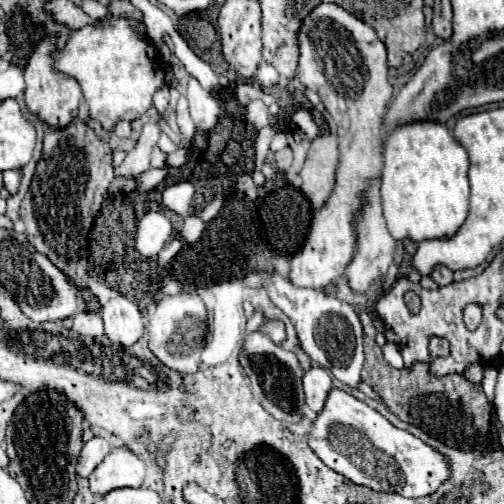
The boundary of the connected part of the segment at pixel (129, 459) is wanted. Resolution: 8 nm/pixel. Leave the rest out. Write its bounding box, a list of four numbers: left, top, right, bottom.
[90,448,144,496]

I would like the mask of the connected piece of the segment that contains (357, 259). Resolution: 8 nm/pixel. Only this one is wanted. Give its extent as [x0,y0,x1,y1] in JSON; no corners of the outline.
[344,182,394,292]

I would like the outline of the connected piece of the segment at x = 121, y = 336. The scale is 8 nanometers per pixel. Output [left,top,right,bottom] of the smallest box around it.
[102,296,144,348]

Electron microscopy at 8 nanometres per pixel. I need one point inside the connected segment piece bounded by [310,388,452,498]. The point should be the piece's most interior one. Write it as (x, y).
(350, 437)

